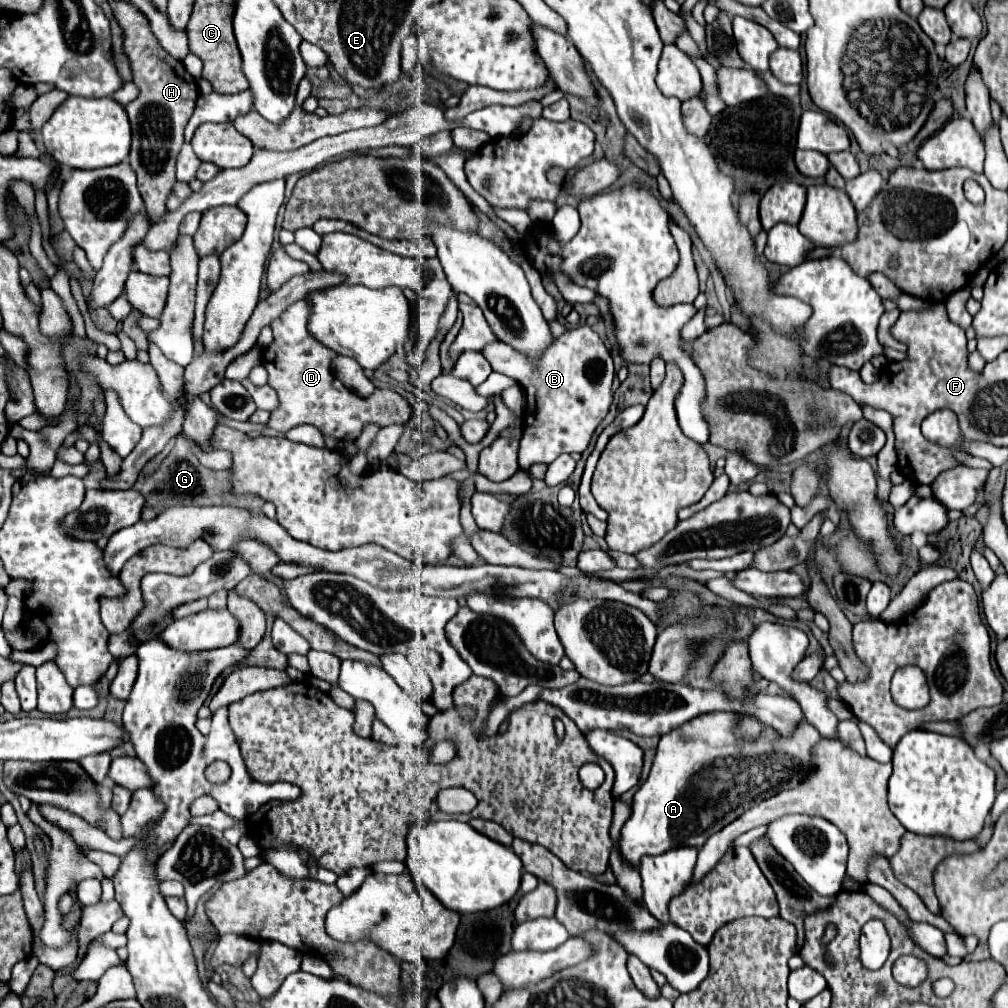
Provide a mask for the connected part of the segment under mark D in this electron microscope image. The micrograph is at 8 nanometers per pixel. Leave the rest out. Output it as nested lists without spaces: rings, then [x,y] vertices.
[[[308,299],[290,305],[276,321],[272,321],[274,341],[262,351],[262,365],[268,371],[268,385],[278,391],[280,407],[272,411],[268,425],[286,433],[298,423],[316,425],[322,433],[342,441],[344,437],[356,439],[362,427],[372,421],[380,427],[392,423],[408,423],[410,405],[390,389],[376,389],[376,397],[358,397],[348,391],[332,373],[332,361],[338,357],[326,345],[320,345],[308,333]]]

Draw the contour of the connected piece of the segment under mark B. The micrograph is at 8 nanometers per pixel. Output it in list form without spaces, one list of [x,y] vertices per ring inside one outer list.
[[[588,325],[576,327],[576,329],[566,329],[560,337],[552,339],[552,345],[540,353],[540,357],[534,361],[526,357],[524,353],[516,353],[516,349],[510,349],[510,345],[504,345],[502,341],[490,343],[484,351],[484,357],[490,361],[492,369],[498,373],[504,373],[512,379],[516,379],[524,389],[526,389],[526,399],[528,399],[528,411],[524,411],[524,437],[520,441],[520,451],[518,451],[518,464],[523,469],[528,469],[535,463],[549,465],[559,455],[563,453],[582,453],[588,447],[588,441],[594,433],[594,429],[600,425],[600,421],[606,417],[610,403],[612,403],[612,379],[614,379],[614,363],[610,349],[604,345],[602,337],[592,331]]]

